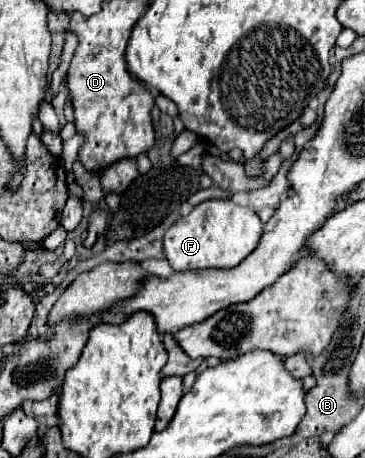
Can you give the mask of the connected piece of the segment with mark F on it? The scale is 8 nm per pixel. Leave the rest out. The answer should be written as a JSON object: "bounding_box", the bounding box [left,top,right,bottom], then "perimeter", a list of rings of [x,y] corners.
{"bounding_box":[164,199,264,271],"perimeter":[[[214,199],[196,205],[186,217],[178,219],[164,233],[164,251],[174,271],[234,267],[242,263],[260,243],[264,223],[252,207],[236,205],[230,199]]]}

